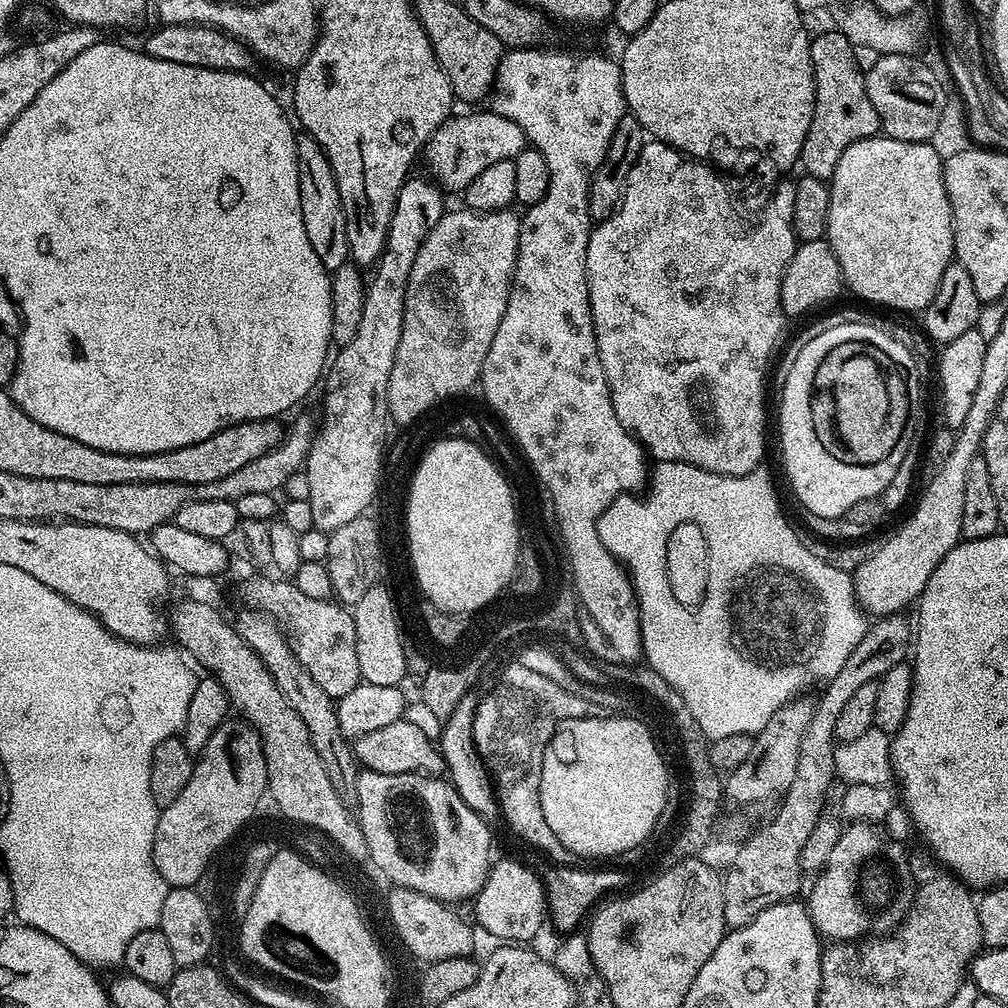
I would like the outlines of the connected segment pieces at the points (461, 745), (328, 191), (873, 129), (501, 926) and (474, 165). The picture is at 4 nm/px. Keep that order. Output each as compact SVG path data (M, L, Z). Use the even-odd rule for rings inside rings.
M491 662L479 672L476 684L472 685L465 696L461 698L448 720L443 721L438 741L438 747L444 757L446 772L450 777L452 787L466 802L466 806L473 808L479 816L484 817L485 821L488 822L492 822L494 818L497 819L498 801L494 795L490 777L484 764L480 761L480 754L476 752L476 744L472 741L472 727L480 703L484 701L484 697L492 691L492 687L500 679L502 668L501 665L498 666L497 664Z
M304 134L296 141L296 161L298 162L298 186L302 202L302 222L306 226L306 238L318 254L318 262L329 274L337 272L342 265L349 263L350 253L346 238L346 218L342 198L338 194L338 182L326 154L311 136Z
M839 30L820 32L817 36L815 33L810 40L816 101L798 164L804 167L803 171L807 175L825 182L831 181L834 166L838 166L838 158L842 158L846 146L859 140L868 140L881 131L880 119L864 85L866 72L863 67L860 69L856 52L857 49Z
M500 860L488 869L488 877L482 890L476 893L476 918L492 936L512 942L532 942L546 924L546 901L544 885L539 875L535 876L524 864L516 860Z
M491 110L472 112L469 116L456 116L444 121L439 130L423 145L423 159L428 159L428 168L433 172L435 183L445 193L463 193L464 189L494 162L515 160L526 147L524 131L518 122Z

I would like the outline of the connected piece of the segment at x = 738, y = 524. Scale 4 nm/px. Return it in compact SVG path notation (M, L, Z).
M665 460L657 463L650 472L650 488L652 484L652 493L648 496L648 501L636 500L635 495L620 494L613 499L612 504L602 514L600 521L596 523L598 534L602 538L602 546L606 546L606 550L610 550L610 554L614 554L616 559L624 565L627 573L632 578L632 586L636 590L636 602L640 606L640 633L642 634L642 642L644 643L644 651L642 653L646 664L656 670L670 684L673 690L679 696L679 703L682 705L683 711L689 712L692 720L698 727L703 736L708 737L709 741L717 740L718 738L726 738L726 734L755 734L762 730L762 726L766 726L766 722L770 722L770 718L777 712L783 704L788 701L797 699L801 695L803 688L811 686L815 680L819 682L827 682L834 678L834 674L838 674L838 670L842 670L842 666L846 666L846 658L850 658L850 654L854 650L854 646L858 646L858 642L864 637L866 631L865 617L862 615L862 609L856 602L856 589L854 580L851 575L842 570L836 570L833 566L828 566L821 558L815 557L810 549L803 545L794 530L791 523L784 517L784 512L780 509L780 500L776 497L776 492L772 489L772 480L764 473L765 469L759 467L753 472L747 472L745 476L716 476L712 472L702 470L693 464L683 464L682 462L670 462Z

